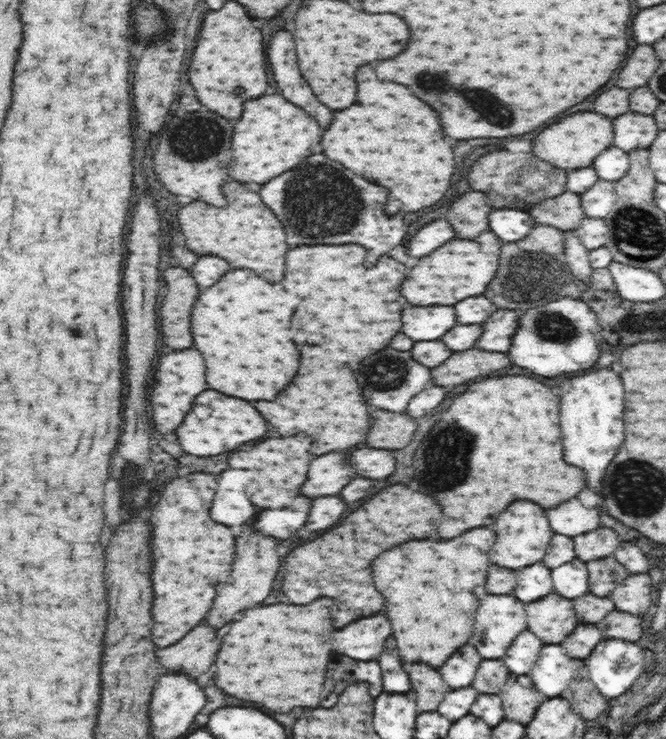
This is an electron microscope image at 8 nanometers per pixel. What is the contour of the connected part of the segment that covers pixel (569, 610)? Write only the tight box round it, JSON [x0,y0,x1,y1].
[525,594,578,644]

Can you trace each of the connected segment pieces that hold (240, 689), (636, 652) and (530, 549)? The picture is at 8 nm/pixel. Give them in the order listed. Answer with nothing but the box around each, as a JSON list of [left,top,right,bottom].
[[214,598,332,714],[584,640,644,698],[490,500,552,568]]

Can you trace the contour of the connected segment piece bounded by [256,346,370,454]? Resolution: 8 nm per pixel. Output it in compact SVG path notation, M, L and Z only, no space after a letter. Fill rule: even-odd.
M302 346L296 378L276 396L276 400L256 402L256 410L280 436L298 436L304 432L314 438L316 448L310 450L312 454L346 450L344 446L352 448L366 440L366 432L370 428L366 404L360 396L354 372L348 366L334 366L322 356L324 352L318 346ZM336 414L338 418L334 418Z

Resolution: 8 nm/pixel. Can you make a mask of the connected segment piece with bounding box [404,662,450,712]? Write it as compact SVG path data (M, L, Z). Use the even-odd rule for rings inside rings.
M412 662L412 664L404 664L404 670L410 674L410 682L414 692L418 694L418 708L420 712L430 712L432 708L438 708L438 704L442 702L444 694L450 690L440 672L434 670L428 664L420 664L420 662Z

